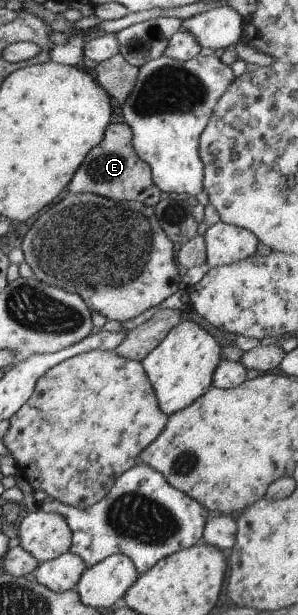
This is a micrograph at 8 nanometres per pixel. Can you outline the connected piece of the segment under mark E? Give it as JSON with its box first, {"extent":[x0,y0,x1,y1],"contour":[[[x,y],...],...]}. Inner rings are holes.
{"extent":[67,121,160,207],"contour":[[[123,121],[109,123],[103,140],[88,151],[79,168],[73,173],[67,185],[71,195],[97,195],[114,201],[135,201],[146,207],[154,207],[159,202],[160,190],[153,184],[150,168],[138,158],[132,147],[132,132]]]}

